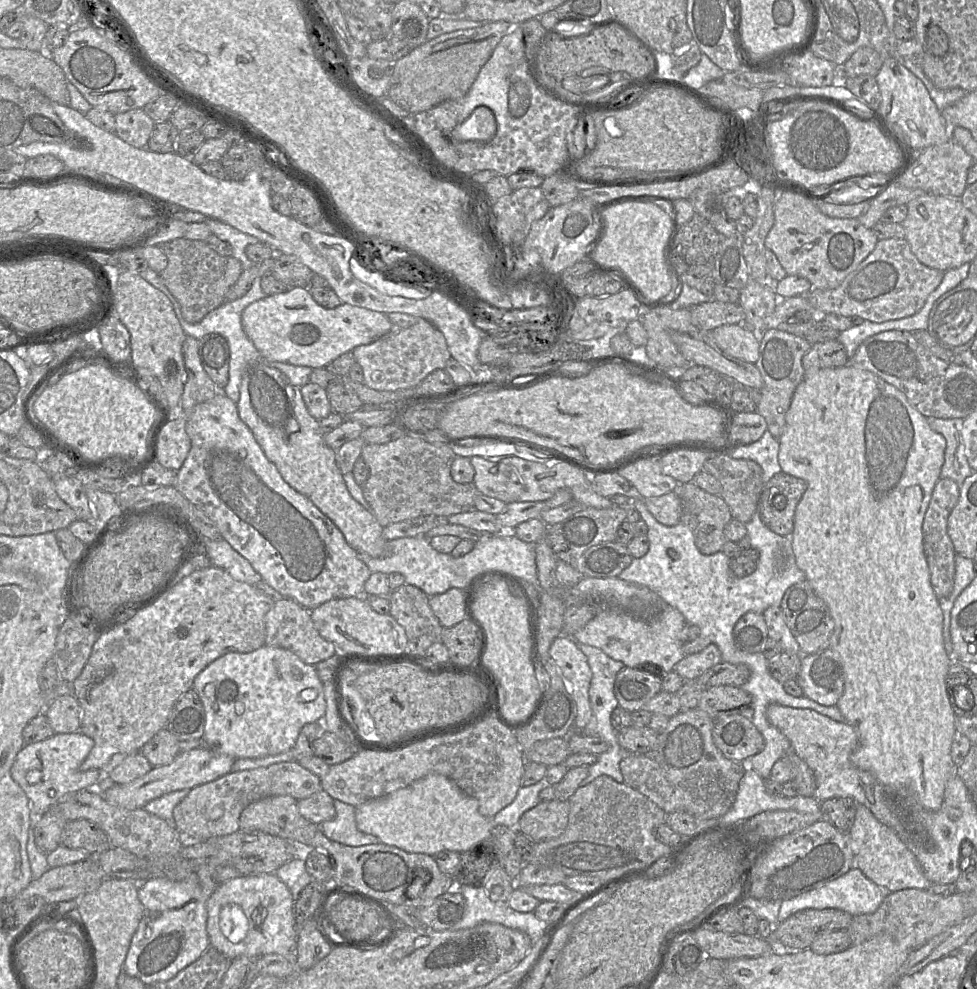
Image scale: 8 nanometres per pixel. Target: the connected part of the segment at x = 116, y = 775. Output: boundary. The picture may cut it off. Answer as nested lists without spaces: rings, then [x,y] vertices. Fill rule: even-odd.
[[[141,752],[115,755],[110,761],[109,776],[118,784],[126,784],[144,776],[154,766]]]

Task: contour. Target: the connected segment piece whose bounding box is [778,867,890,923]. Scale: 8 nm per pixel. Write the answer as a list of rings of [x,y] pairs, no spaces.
[[[852,867],[848,872],[837,879],[828,882],[824,886],[801,894],[791,900],[783,901],[779,908],[778,923],[785,921],[793,914],[806,909],[828,909],[843,910],[853,917],[872,914],[880,907],[883,900],[890,894],[883,886],[875,884],[857,867]]]

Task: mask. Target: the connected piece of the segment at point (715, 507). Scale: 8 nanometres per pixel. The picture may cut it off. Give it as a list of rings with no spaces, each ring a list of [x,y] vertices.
[[[693,482],[679,485],[681,520],[692,532],[698,550],[704,555],[722,551],[727,542],[725,526],[733,519],[730,509],[719,495],[712,495]]]

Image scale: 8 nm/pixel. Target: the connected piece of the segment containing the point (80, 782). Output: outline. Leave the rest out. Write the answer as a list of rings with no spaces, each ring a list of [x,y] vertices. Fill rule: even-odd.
[[[81,731],[66,734],[54,733],[45,740],[25,744],[17,753],[11,766],[11,776],[27,795],[36,822],[51,806],[58,804],[67,796],[98,786],[104,775],[103,771],[80,769],[94,744],[94,740]]]

